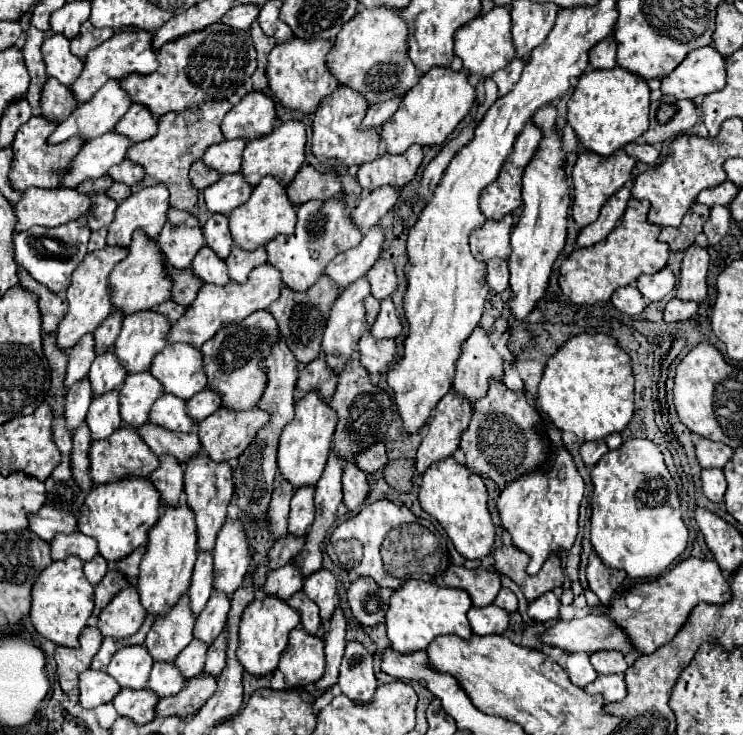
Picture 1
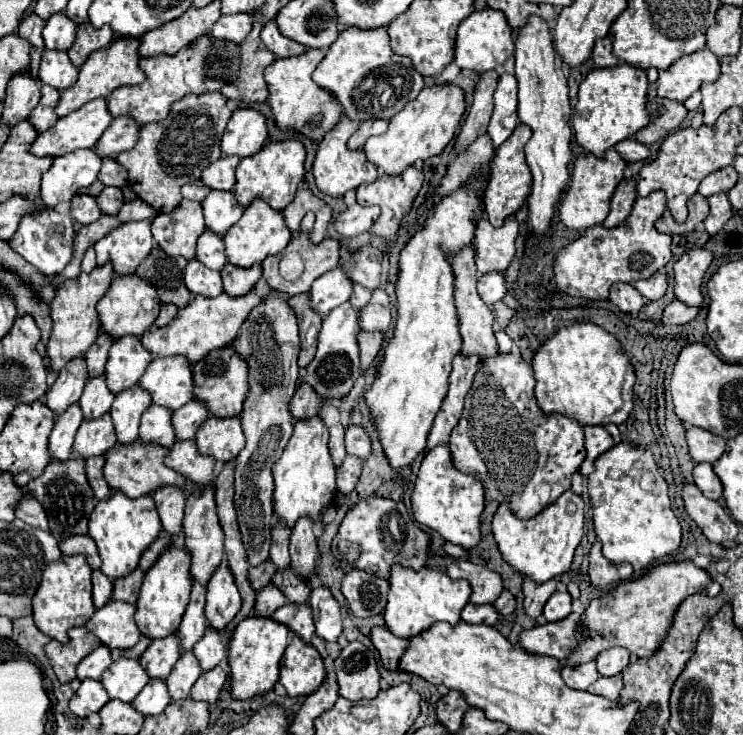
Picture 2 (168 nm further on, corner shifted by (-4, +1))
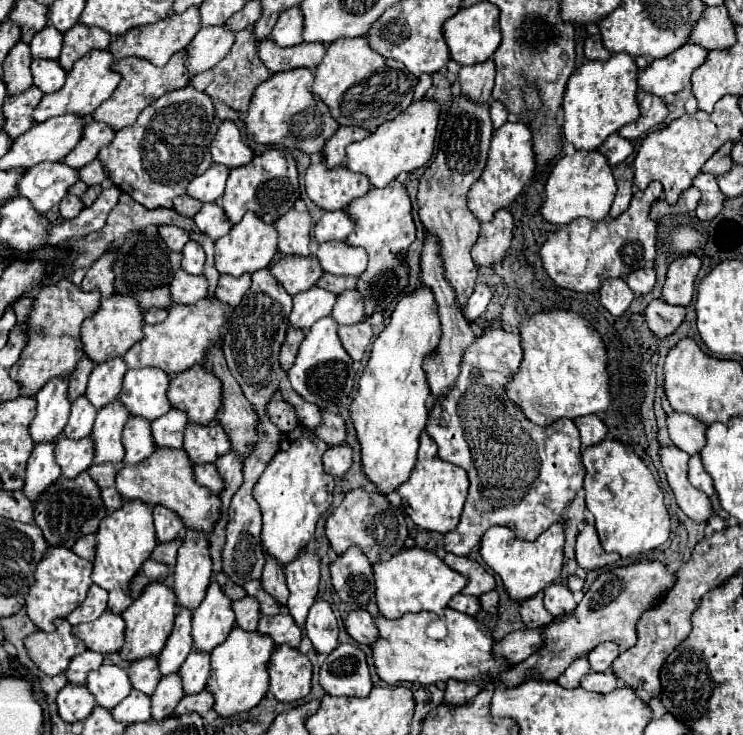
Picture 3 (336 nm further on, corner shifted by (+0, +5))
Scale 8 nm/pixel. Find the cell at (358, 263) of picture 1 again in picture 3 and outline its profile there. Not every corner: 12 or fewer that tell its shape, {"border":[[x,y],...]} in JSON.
{"border":[[312,287],[294,295],[290,323],[308,331],[332,313],[336,295]]}

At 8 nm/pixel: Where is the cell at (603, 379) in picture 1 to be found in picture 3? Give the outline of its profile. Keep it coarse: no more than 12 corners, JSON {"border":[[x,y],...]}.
{"border":[[572,311],[520,325],[506,395],[536,425],[604,441],[608,353]]}

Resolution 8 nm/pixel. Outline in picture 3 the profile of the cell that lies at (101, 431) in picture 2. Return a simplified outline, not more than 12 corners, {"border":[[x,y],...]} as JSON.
{"border":[[92,437],[56,443],[64,477],[86,471],[94,459]]}

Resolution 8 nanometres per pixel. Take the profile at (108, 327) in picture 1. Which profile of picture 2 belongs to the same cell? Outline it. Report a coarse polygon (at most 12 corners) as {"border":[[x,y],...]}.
{"border":[[100,335],[86,351],[88,379],[100,377],[108,361],[110,337]]}

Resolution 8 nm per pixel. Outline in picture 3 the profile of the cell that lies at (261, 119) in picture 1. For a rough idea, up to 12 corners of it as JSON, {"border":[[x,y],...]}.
{"border":[[238,125],[218,127],[210,153],[214,163],[230,169],[254,157]]}

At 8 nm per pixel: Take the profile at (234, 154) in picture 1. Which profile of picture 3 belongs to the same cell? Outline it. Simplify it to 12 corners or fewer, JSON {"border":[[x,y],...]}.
{"border":[[212,163],[186,193],[202,203],[218,201],[230,169]]}

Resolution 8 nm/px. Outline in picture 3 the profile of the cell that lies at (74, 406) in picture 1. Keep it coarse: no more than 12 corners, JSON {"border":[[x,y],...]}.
{"border":[[56,441],[34,447],[26,465],[30,501],[58,479]]}

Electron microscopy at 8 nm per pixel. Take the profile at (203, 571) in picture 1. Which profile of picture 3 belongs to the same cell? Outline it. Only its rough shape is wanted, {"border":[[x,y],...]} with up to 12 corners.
{"border":[[180,607],[158,655],[162,675],[178,671],[194,643],[192,613]]}

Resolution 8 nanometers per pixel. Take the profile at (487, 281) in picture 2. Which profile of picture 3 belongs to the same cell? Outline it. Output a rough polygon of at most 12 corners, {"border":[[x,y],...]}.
{"border":[[476,285],[466,301],[466,319],[474,321],[492,301],[488,285]]}

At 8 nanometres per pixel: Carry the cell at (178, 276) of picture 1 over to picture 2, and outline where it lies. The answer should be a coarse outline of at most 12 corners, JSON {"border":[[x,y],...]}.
{"border":[[158,245],[134,273],[156,287],[160,303],[186,307],[184,259]]}

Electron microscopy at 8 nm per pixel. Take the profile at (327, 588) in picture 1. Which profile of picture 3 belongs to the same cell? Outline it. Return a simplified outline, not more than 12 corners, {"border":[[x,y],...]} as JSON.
{"border":[[316,599],[304,625],[314,649],[338,645],[338,619],[328,601]]}

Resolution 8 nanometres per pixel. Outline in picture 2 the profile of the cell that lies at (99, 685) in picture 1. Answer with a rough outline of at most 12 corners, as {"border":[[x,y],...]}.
{"border":[[84,679],[70,699],[76,717],[88,717],[108,703],[100,681]]}

